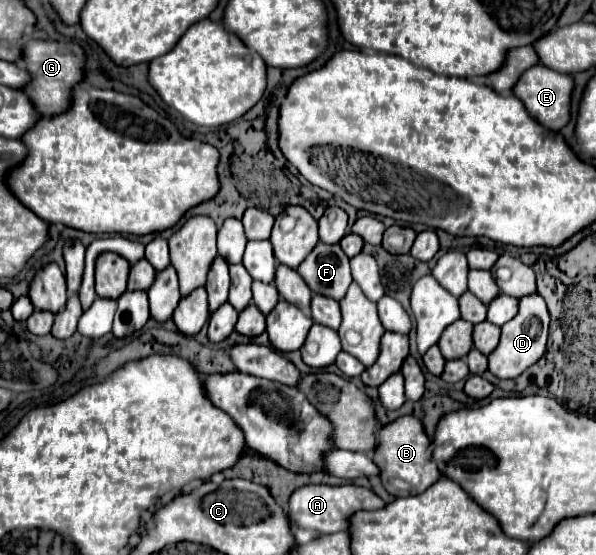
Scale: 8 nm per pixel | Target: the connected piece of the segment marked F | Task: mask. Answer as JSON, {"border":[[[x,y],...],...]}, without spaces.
{"border":[[[317,243],[313,251],[305,257],[305,261],[297,267],[297,273],[305,279],[313,293],[331,297],[339,301],[351,279],[349,257],[341,251],[339,245]]]}

